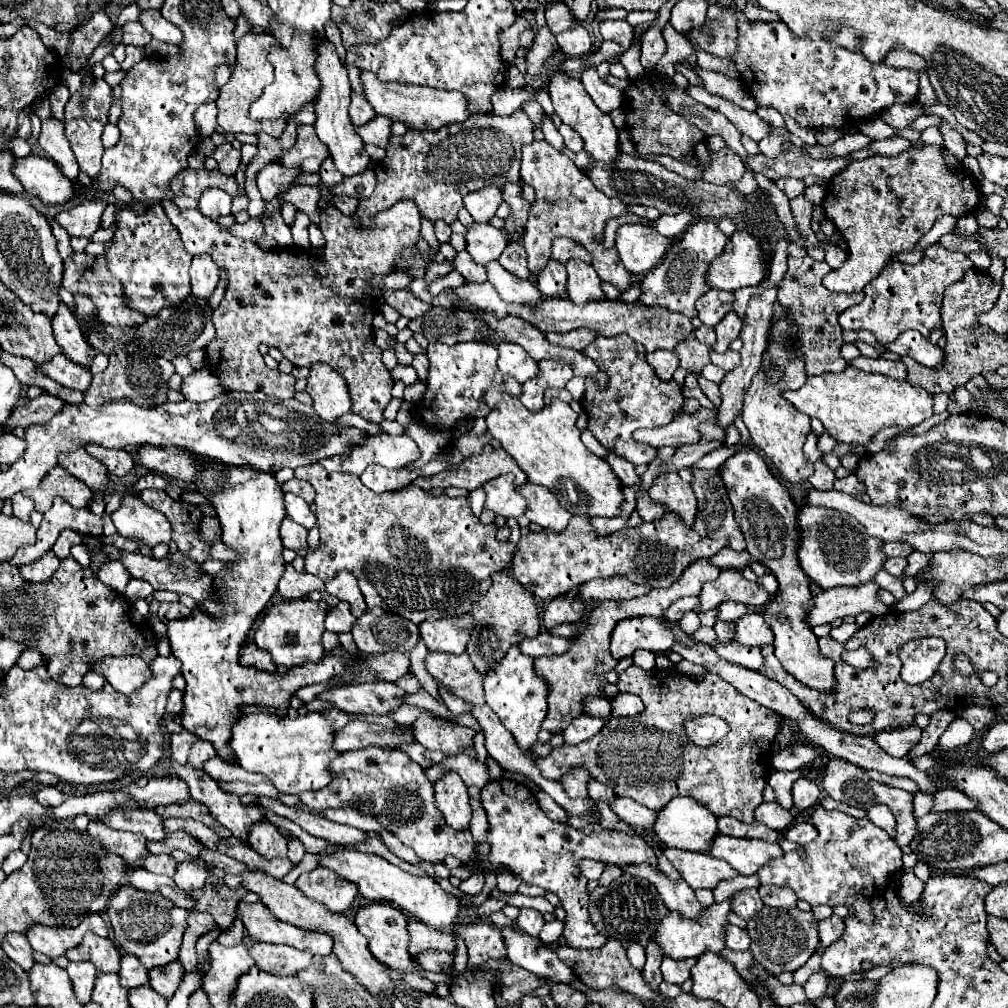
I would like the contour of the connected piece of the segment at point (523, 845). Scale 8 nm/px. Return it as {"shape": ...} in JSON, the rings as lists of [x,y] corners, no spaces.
{"shape":[[[492,780],[482,788],[482,806],[488,814],[488,842],[492,852],[488,862],[494,870],[506,866],[508,870],[520,874],[526,884],[542,886],[554,892],[560,905],[566,910],[564,938],[566,944],[576,950],[594,950],[606,942],[606,936],[596,932],[588,912],[589,896],[587,879],[580,874],[578,862],[582,858],[600,860],[608,866],[638,866],[648,864],[662,872],[658,866],[658,856],[654,848],[638,834],[626,834],[616,830],[602,830],[584,834],[570,824],[550,820],[536,802],[536,796],[524,784],[512,780]]]}

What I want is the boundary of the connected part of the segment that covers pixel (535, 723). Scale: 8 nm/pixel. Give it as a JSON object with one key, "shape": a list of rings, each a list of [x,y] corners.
{"shape":[[[510,646],[506,656],[484,676],[484,700],[498,714],[504,728],[514,736],[520,750],[528,750],[538,738],[548,708],[546,694],[548,688],[544,680],[534,674],[534,658],[522,654],[518,646]]]}

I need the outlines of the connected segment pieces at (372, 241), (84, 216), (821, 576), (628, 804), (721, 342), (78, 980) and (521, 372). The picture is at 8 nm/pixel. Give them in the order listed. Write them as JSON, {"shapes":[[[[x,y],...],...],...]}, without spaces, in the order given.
{"shapes":[[[[162,200],[160,204],[178,228],[184,250],[192,256],[208,254],[228,274],[224,298],[212,312],[216,338],[206,346],[208,368],[222,378],[226,390],[260,390],[270,398],[294,398],[296,378],[265,365],[258,347],[266,344],[278,348],[294,366],[312,366],[316,362],[332,366],[348,382],[354,402],[352,412],[376,424],[384,420],[394,382],[390,370],[380,360],[380,348],[372,340],[376,306],[370,302],[374,288],[369,282],[374,276],[394,272],[406,272],[412,278],[426,276],[436,250],[428,248],[424,256],[418,248],[422,234],[416,202],[400,200],[386,214],[376,214],[374,226],[364,226],[336,208],[322,208],[320,230],[326,238],[322,256],[296,246],[266,252],[248,240],[232,236],[228,228],[204,218],[196,208],[182,210],[172,200]]],[[[82,202],[72,206],[70,210],[62,210],[56,214],[56,222],[70,234],[70,236],[92,236],[100,228],[100,216],[106,208],[106,202]]],[[[804,506],[798,510],[800,526],[800,548],[798,560],[802,570],[824,590],[836,586],[860,586],[872,580],[884,564],[886,554],[882,552],[882,542],[872,538],[860,522],[840,520],[840,512],[816,506]]],[[[612,798],[608,800],[608,806],[618,814],[620,820],[624,820],[630,828],[650,828],[654,818],[656,818],[656,812],[646,808],[646,806],[640,806],[638,802],[634,802],[632,798]]],[[[728,312],[728,314],[722,318],[722,322],[716,326],[716,336],[718,336],[718,340],[716,340],[714,350],[720,352],[720,354],[726,352],[726,350],[728,350],[728,344],[740,336],[740,330],[742,330],[742,320],[738,318],[736,312]]],[[[70,962],[66,972],[72,980],[76,1000],[80,1004],[90,1002],[90,994],[92,994],[92,988],[94,988],[94,978],[98,974],[96,968],[92,966],[92,962]]],[[[500,342],[498,344],[498,368],[516,378],[520,384],[534,378],[538,374],[538,364],[536,360],[532,360],[528,356],[526,350],[522,350],[518,344],[512,344],[512,342]]]]}

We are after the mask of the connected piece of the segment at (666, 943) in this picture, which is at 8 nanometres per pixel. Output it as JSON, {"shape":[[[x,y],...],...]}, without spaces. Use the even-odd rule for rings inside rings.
{"shape":[[[720,902],[720,904],[712,904],[710,908],[704,910],[704,918],[700,922],[692,922],[686,918],[680,918],[680,914],[668,914],[664,918],[664,922],[660,924],[660,930],[656,930],[654,934],[654,942],[658,944],[658,948],[662,950],[664,956],[670,956],[674,960],[684,960],[684,958],[692,958],[692,956],[700,956],[706,950],[710,952],[720,952],[724,948],[724,926],[728,924],[726,916],[730,912],[730,902]]]}

